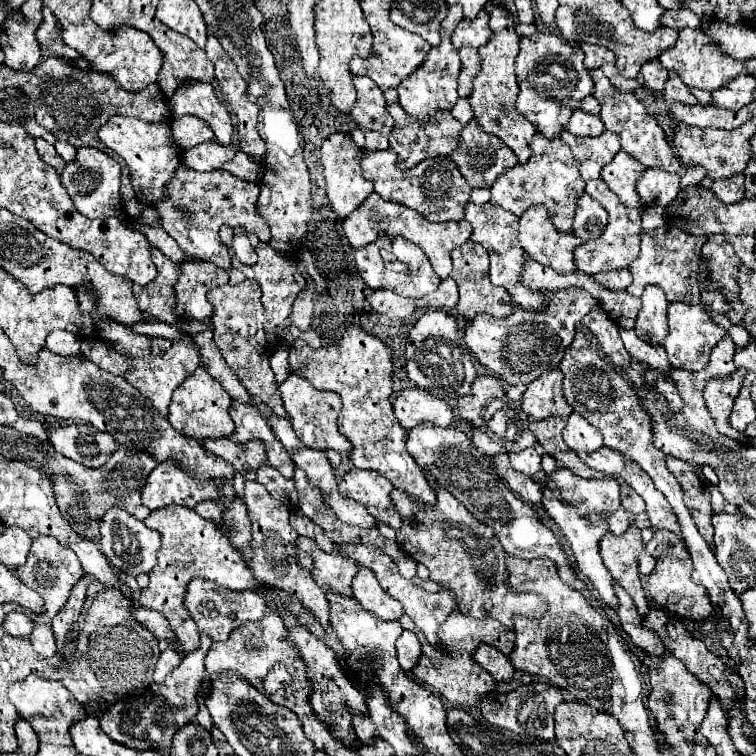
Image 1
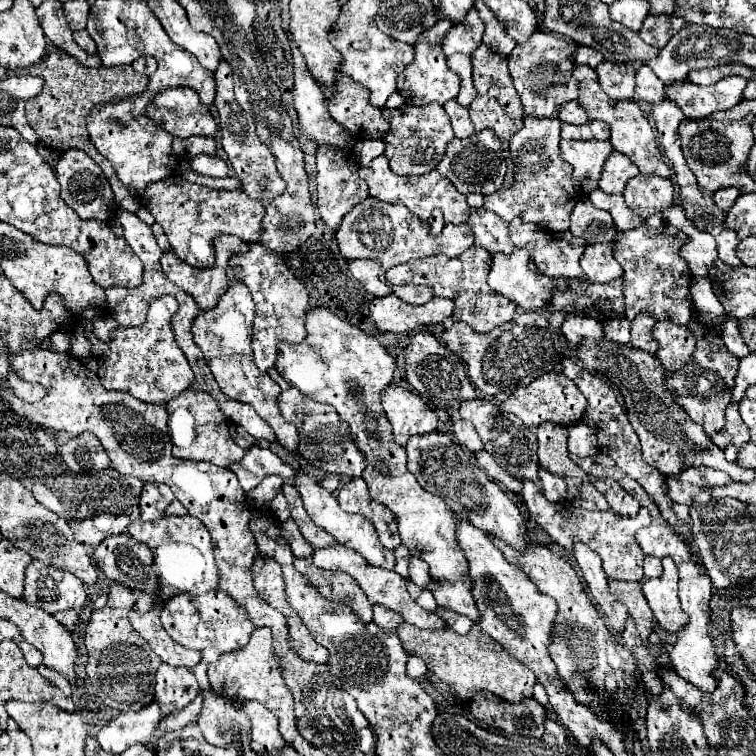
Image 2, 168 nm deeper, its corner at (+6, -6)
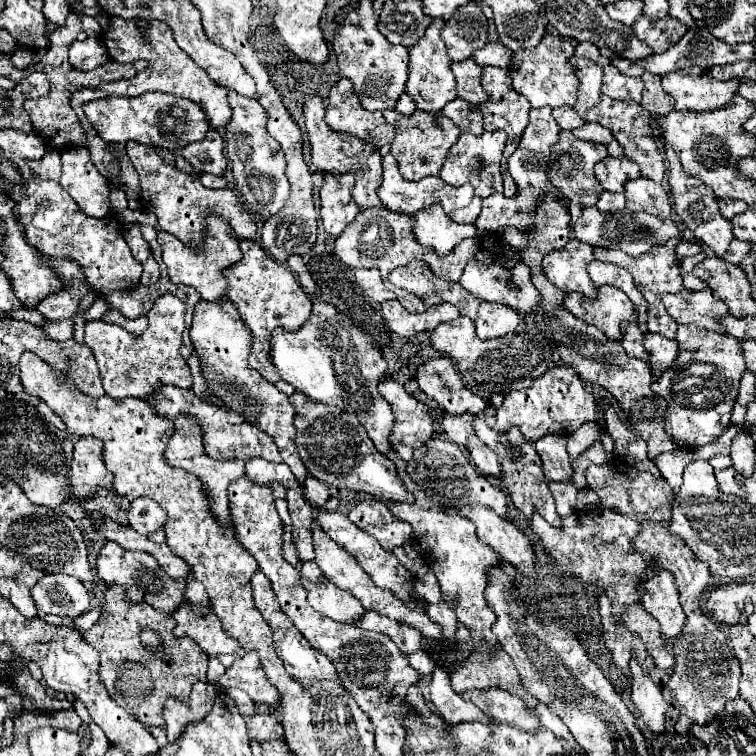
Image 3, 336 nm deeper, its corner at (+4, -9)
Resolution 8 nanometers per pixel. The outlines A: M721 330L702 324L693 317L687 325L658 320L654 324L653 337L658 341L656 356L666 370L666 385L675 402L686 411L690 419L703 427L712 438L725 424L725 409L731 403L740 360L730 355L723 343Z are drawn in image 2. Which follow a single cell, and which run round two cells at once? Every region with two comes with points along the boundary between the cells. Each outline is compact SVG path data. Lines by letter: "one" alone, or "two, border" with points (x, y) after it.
A: two, border (688, 324), (687, 326), (695, 338), (693, 357), (684, 366), (666, 376)

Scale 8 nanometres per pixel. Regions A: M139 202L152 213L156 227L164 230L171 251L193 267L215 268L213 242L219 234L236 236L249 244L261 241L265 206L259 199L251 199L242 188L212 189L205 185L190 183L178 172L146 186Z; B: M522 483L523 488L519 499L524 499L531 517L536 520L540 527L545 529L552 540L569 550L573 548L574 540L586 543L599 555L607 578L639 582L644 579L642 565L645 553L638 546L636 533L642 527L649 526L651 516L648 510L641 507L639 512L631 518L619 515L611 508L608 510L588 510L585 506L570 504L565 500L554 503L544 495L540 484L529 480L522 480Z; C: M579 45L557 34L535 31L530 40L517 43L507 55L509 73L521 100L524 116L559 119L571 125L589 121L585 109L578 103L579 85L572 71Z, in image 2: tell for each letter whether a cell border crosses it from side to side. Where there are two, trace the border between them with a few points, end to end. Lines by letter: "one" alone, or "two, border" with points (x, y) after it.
A: one
B: one
C: two, border (577, 100), (564, 102), (558, 109), (558, 118)

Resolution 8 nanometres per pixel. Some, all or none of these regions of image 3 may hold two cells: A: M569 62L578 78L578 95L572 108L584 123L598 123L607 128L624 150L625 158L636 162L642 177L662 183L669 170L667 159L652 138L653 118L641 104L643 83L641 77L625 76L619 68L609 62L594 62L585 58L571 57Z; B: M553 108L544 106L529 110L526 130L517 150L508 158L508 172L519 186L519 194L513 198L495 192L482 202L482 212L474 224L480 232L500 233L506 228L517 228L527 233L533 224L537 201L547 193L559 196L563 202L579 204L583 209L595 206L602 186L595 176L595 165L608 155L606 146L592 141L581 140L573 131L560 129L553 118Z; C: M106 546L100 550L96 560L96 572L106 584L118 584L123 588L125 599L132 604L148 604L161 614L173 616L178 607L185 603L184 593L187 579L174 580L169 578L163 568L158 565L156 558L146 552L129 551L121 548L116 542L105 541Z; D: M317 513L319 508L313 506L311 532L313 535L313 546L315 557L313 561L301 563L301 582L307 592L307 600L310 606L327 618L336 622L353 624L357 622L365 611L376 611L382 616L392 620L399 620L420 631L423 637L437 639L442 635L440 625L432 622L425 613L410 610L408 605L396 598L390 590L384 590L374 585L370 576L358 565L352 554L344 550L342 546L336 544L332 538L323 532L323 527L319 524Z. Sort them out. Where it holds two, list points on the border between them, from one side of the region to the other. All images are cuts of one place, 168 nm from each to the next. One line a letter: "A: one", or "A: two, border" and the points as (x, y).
A: two, border (603, 64), (601, 90), (614, 99), (632, 100), (638, 103)
B: two, border (560, 129), (558, 137), (551, 145), (546, 176), (569, 201)
C: one
D: two, border (312, 561), (330, 581), (351, 593), (365, 610)

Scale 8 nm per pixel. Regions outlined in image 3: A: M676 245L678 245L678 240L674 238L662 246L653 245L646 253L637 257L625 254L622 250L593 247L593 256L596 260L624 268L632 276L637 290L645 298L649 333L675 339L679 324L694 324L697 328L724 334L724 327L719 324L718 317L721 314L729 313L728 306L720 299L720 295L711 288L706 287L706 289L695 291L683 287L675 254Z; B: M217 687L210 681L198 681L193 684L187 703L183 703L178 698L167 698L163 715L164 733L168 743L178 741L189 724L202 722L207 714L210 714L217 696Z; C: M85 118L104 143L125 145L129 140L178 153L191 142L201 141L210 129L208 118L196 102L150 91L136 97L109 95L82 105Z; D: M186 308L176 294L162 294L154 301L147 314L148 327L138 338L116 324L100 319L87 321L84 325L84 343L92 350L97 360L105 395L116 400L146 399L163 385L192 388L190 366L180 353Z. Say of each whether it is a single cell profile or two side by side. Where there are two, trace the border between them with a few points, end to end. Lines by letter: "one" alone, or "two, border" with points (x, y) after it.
A: two, border (683, 287), (677, 292), (668, 292), (661, 299), (665, 311), (678, 325)
B: one
C: one
D: one

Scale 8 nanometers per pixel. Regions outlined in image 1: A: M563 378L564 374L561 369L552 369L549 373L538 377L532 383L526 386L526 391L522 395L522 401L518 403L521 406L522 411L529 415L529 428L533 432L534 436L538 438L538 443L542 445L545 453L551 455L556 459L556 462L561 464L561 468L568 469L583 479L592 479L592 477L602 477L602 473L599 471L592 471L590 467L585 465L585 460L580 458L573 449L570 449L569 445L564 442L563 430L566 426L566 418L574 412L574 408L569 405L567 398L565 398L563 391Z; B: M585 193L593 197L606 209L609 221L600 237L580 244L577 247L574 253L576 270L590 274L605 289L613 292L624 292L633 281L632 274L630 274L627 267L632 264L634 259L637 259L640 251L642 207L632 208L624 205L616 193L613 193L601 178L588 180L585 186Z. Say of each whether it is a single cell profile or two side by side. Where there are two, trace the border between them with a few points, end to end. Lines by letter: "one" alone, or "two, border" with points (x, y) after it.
A: two, border (530, 419), (541, 419), (555, 415), (565, 419)
B: two, border (627, 268), (604, 270), (593, 276)

